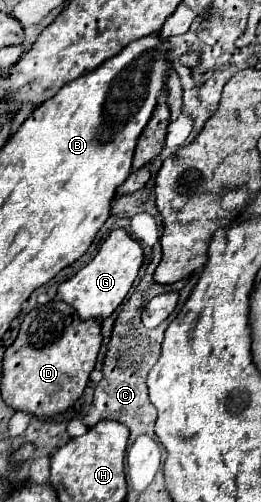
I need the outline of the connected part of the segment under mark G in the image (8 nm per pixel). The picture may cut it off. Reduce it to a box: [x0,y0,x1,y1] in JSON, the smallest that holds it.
[59,229,143,319]

